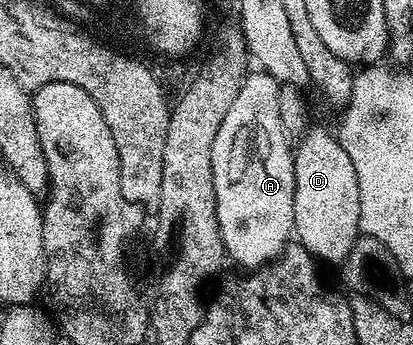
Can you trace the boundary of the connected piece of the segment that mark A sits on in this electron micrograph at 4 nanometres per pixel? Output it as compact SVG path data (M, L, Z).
M249 71L214 138L212 173L218 230L227 259L231 263L233 260L240 270L269 264L294 236L295 158L278 115L280 85L268 71Z

